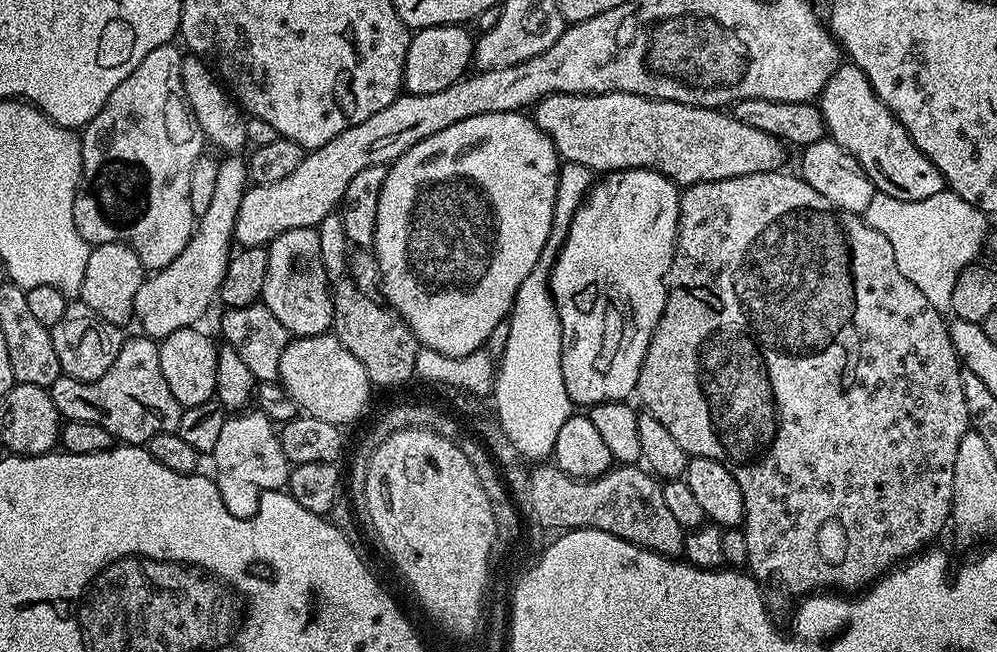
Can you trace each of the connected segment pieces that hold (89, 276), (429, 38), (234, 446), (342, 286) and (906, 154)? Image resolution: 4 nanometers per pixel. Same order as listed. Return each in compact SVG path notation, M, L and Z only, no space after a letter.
M118 242L97 244L86 258L86 274L82 274L82 286L78 296L83 304L94 310L94 314L98 314L98 318L108 324L124 326L127 325L127 320L133 319L134 300L145 279L144 263L130 246Z
M443 24L413 31L408 41L403 91L410 96L438 94L438 90L446 90L446 86L465 79L472 64L474 47L473 33L468 30L459 24Z
M244 410L225 419L218 442L210 453L210 460L224 476L236 484L245 484L260 492L274 492L288 483L290 465L282 450L277 425L262 411Z
M340 278L331 285L331 331L362 362L369 385L380 388L396 388L416 376L416 359L421 343L408 329L408 324L391 307L385 306L372 294L359 289L349 278Z
M851 62L841 63L838 70L826 82L818 97L820 117L824 120L827 135L846 154L850 154L866 170L876 191L890 194L906 202L918 202L922 198L934 198L934 194L945 191L946 185L938 166L914 146L906 126L878 98L870 86L866 74Z

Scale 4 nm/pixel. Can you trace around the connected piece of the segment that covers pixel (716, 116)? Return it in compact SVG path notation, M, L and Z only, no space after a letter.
M559 92L536 101L534 119L554 142L561 161L578 162L596 174L649 168L668 176L678 186L687 186L742 174L779 172L785 167L785 141L754 130L754 126L742 126L738 118L714 108L651 100L629 92L603 92L597 96Z

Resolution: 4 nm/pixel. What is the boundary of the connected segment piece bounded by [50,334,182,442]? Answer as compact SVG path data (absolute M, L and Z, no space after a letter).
M144 334L125 339L114 366L97 380L75 380L61 375L51 386L52 401L65 421L81 420L102 426L120 442L147 442L163 432L176 432L182 411L162 378L160 350L155 339Z

